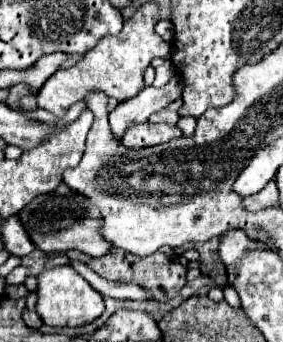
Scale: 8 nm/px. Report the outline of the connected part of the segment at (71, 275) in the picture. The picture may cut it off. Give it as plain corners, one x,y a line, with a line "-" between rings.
55,266
37,276
37,312
49,326
83,326
99,318
105,310
101,294
71,266

